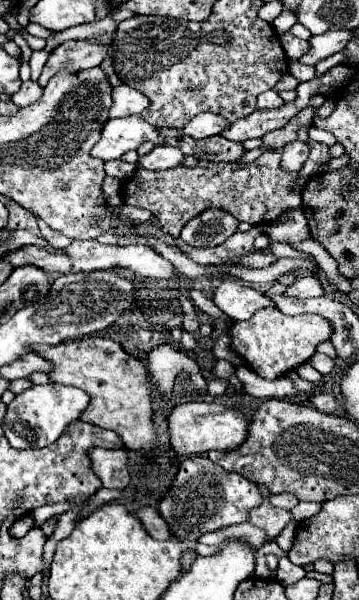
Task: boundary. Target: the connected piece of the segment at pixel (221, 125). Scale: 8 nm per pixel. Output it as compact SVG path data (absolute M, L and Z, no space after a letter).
M200 114L184 126L184 132L188 136L200 140L200 138L210 138L210 136L222 134L228 128L230 128L230 122L224 120L220 114Z

